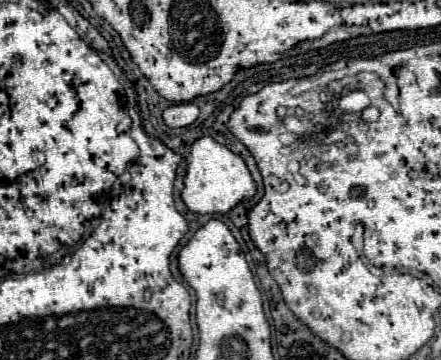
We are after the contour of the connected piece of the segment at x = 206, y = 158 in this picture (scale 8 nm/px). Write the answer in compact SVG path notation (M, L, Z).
M202 136L192 144L182 188L182 200L188 210L198 214L228 214L240 200L252 198L254 192L256 184L250 176L250 170L246 168L246 162L240 156L236 156L210 136Z

